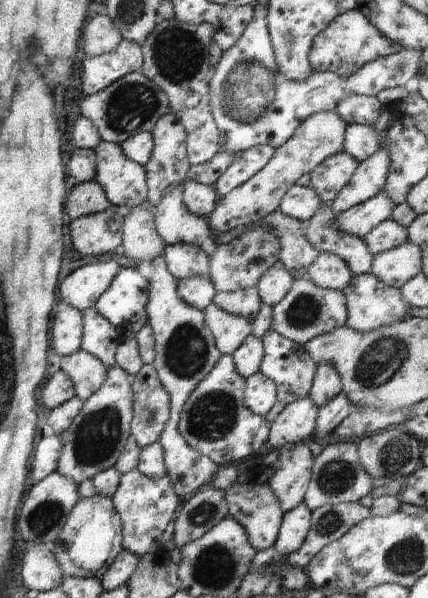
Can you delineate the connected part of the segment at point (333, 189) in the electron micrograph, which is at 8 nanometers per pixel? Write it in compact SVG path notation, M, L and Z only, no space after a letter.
M342 151L319 163L318 167L310 173L310 183L316 191L316 195L324 204L331 204L334 198L352 179L354 171L358 169L360 162L354 159L348 152Z

